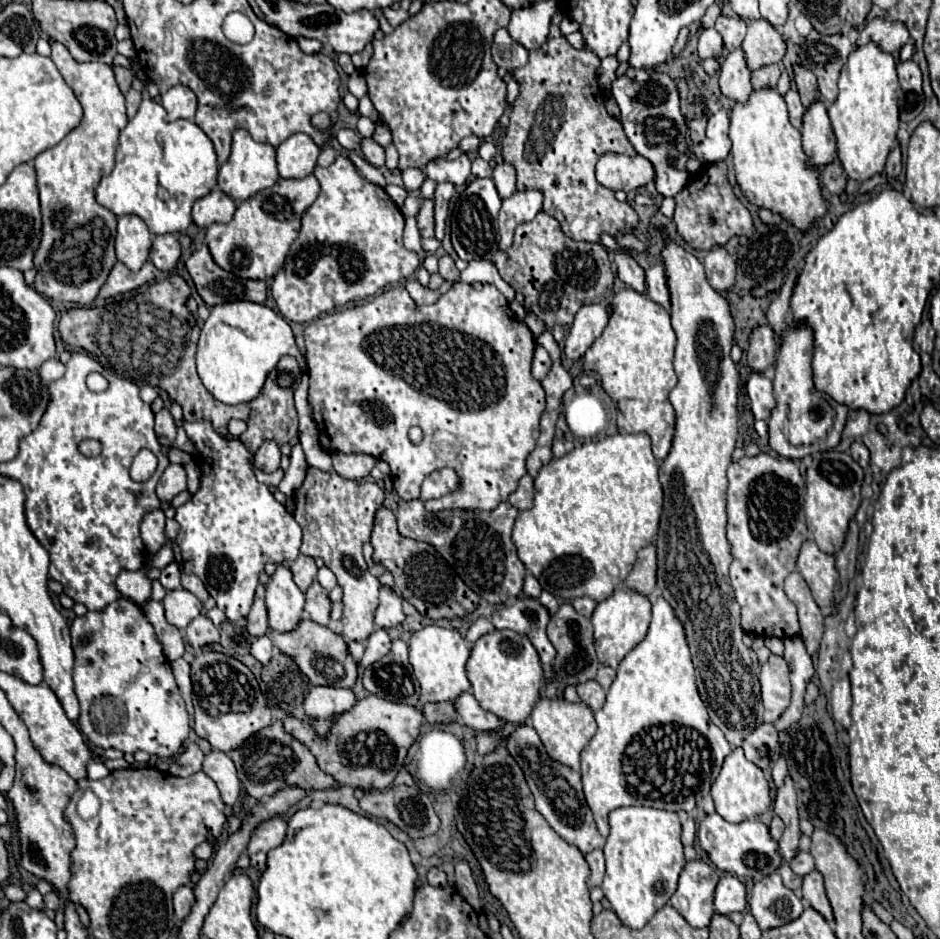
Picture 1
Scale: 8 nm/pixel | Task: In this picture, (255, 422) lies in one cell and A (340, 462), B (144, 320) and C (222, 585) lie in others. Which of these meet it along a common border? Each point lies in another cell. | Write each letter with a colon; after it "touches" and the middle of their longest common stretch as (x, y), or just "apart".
A: apart
B: touches (249, 411)
C: touches (245, 445)

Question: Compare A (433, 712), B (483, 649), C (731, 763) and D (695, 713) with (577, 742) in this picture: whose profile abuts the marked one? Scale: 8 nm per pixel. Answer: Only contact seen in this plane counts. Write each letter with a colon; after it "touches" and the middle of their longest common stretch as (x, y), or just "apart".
A: apart
B: touches (534, 705)
C: apart
D: touches (589, 740)

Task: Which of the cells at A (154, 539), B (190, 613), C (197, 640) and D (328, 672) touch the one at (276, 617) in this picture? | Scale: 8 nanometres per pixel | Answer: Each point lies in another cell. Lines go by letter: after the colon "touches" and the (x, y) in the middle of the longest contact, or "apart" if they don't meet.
A: apart
B: apart
C: apart
D: touches (288, 631)

